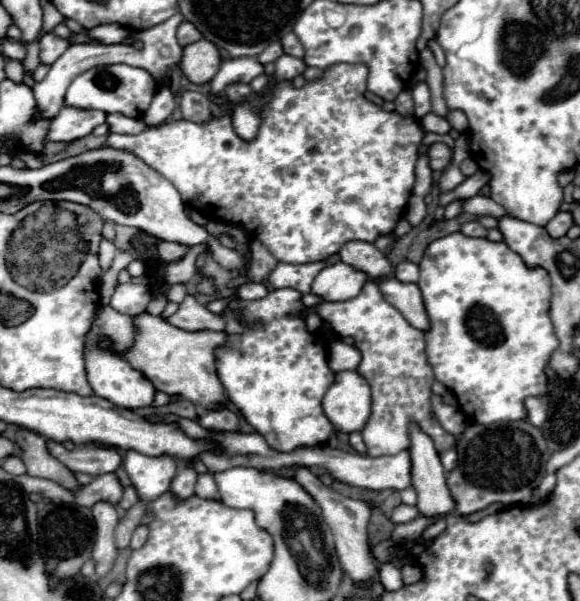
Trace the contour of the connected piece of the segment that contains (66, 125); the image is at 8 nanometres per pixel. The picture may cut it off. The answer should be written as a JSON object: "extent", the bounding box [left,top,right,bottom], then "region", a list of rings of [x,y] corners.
{"extent":[48,105,106,141],"region":[[[64,105],[60,113],[52,119],[52,127],[48,133],[50,141],[74,141],[86,137],[94,131],[94,127],[106,121],[106,113],[100,109],[72,109]]]}

